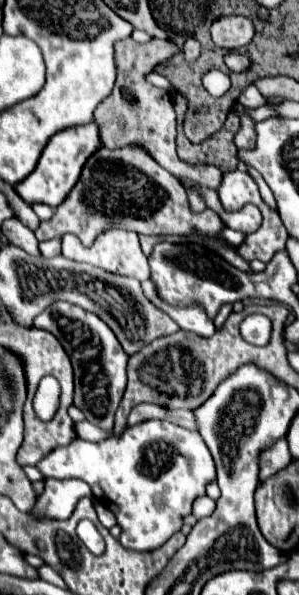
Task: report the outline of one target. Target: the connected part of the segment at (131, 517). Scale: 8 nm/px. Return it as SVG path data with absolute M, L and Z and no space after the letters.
M147 420L137 426L129 426L119 438L111 436L95 444L75 438L71 444L53 450L47 458L43 458L37 464L37 468L45 478L85 480L91 486L93 496L115 514L117 524L123 528L119 542L125 548L137 552L155 550L161 544L165 544L175 532L179 532L183 526L181 518L185 514L191 514L193 500L205 494L207 482L215 480L215 464L201 434L195 430L175 426L167 420Z

